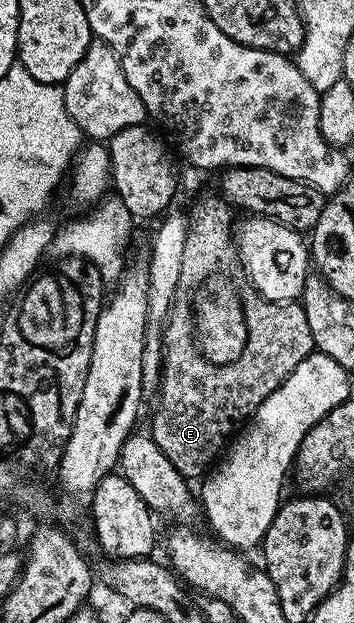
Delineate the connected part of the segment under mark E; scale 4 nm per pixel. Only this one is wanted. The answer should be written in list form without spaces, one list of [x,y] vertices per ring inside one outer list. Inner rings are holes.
[[[178,284],[171,302],[163,334],[164,358],[156,394],[159,400],[150,435],[186,480],[205,475],[219,457],[218,452],[225,449],[228,436],[235,435],[258,406],[289,377],[295,366],[315,349],[301,303],[281,304],[257,292],[250,294],[241,301],[247,324],[246,346],[234,362],[221,365],[210,363],[199,351],[194,306],[184,284]]]

